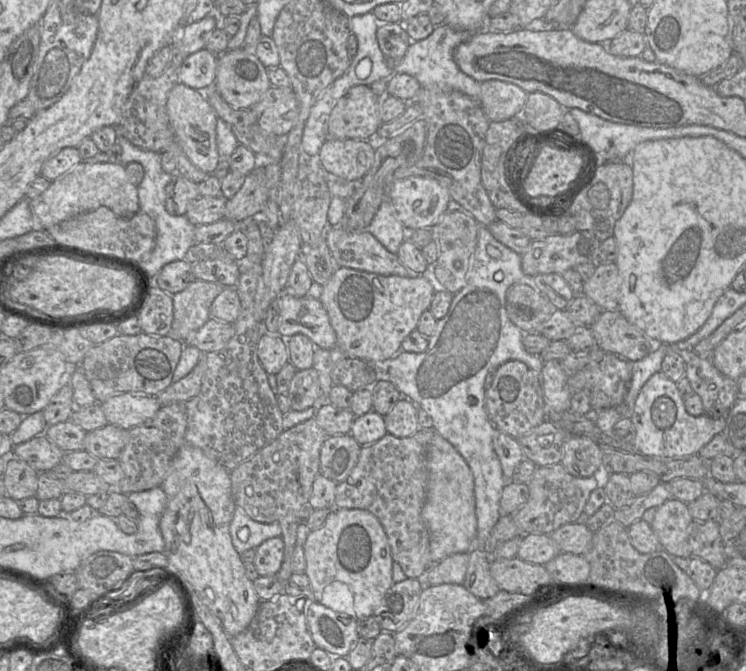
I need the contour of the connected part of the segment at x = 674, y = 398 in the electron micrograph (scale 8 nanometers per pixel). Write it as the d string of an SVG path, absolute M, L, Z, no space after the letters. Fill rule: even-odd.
M663 372L652 375L642 387L631 417L635 429L633 445L645 455L661 459L676 459L696 455L714 436L720 434L726 423L725 417L713 418L705 413L700 416L690 415L677 383Z

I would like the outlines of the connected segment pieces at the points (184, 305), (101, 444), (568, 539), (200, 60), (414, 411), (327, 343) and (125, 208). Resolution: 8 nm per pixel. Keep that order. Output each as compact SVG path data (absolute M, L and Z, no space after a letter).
M196 279L184 290L171 295L173 300L173 321L170 335L184 343L191 332L197 331L210 319L210 308L213 301L227 287L232 286Z
M114 425L87 432L84 450L98 459L117 459L128 441L128 430Z
M583 521L561 526L550 534L561 553L586 555L591 548L594 533Z
M203 48L186 57L178 69L179 83L198 91L213 90L218 55Z
M401 398L384 419L387 432L398 438L410 437L420 429L418 407L407 398Z
M284 291L280 295L280 309L279 335L289 338L303 334L316 348L335 348L337 336L319 298L311 295L296 297Z
M81 161L52 181L45 192L31 201L36 226L44 230L101 206L108 207L117 216L124 218L131 217L140 211L138 187L129 181L125 165L121 163L90 164Z

